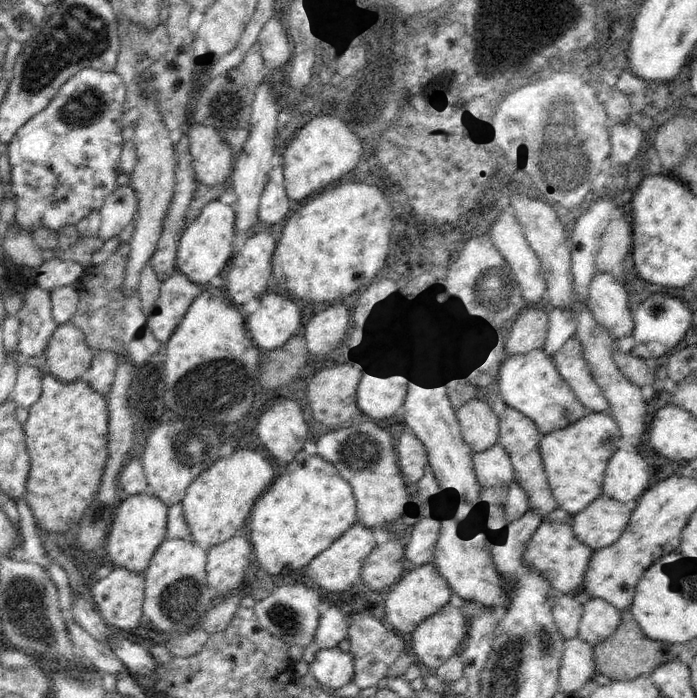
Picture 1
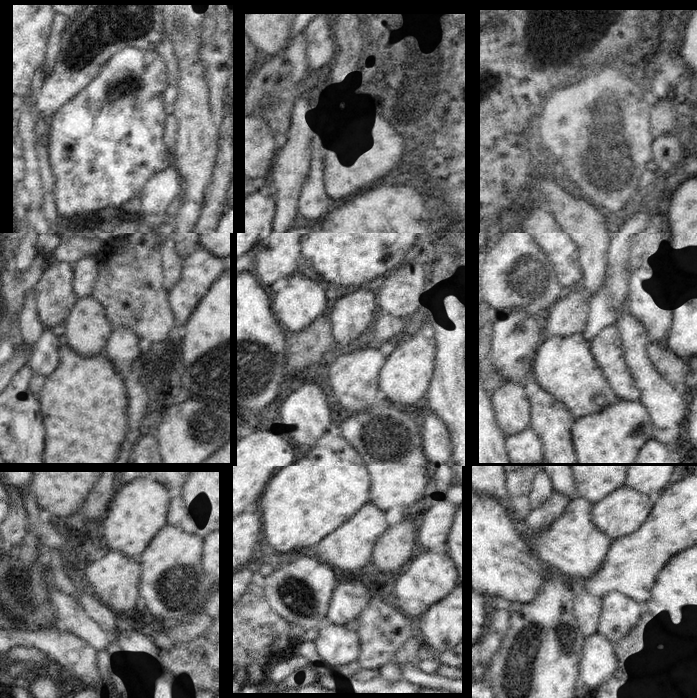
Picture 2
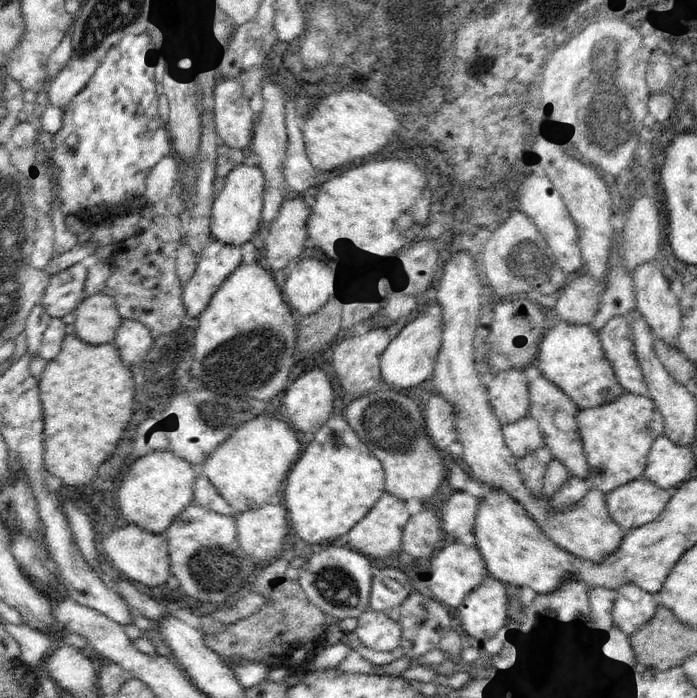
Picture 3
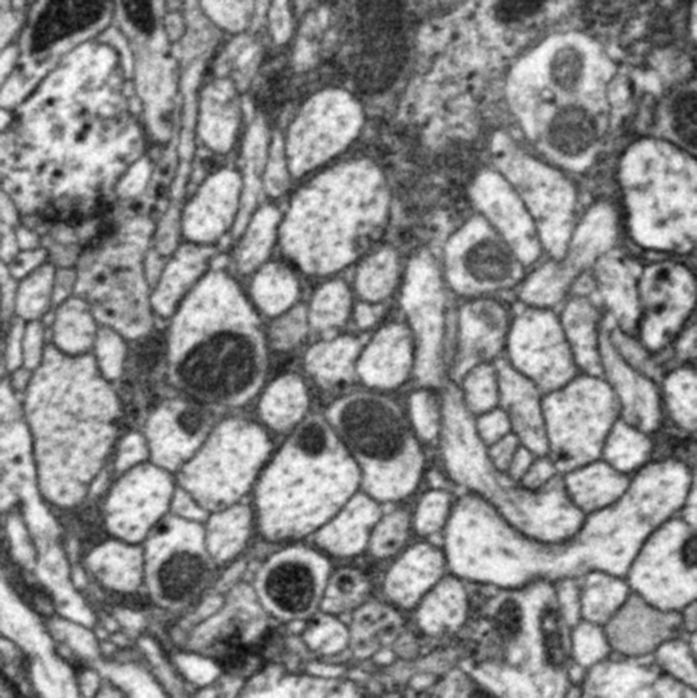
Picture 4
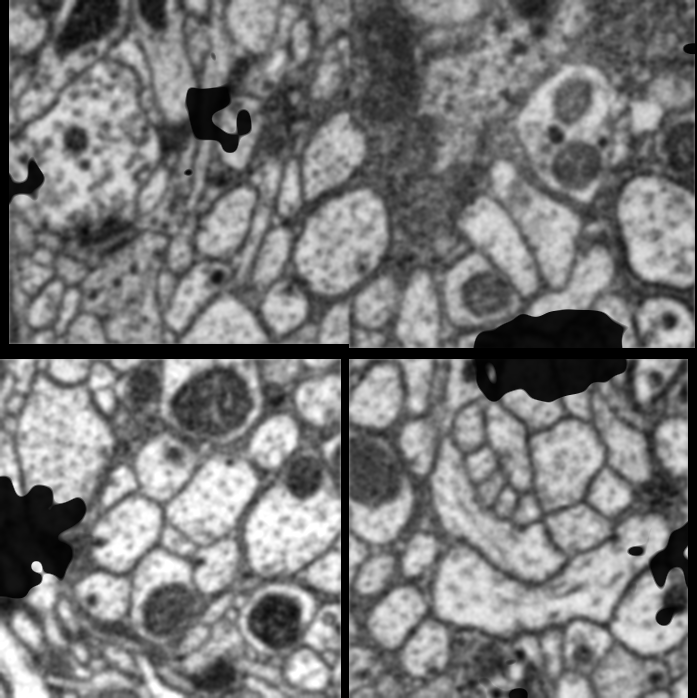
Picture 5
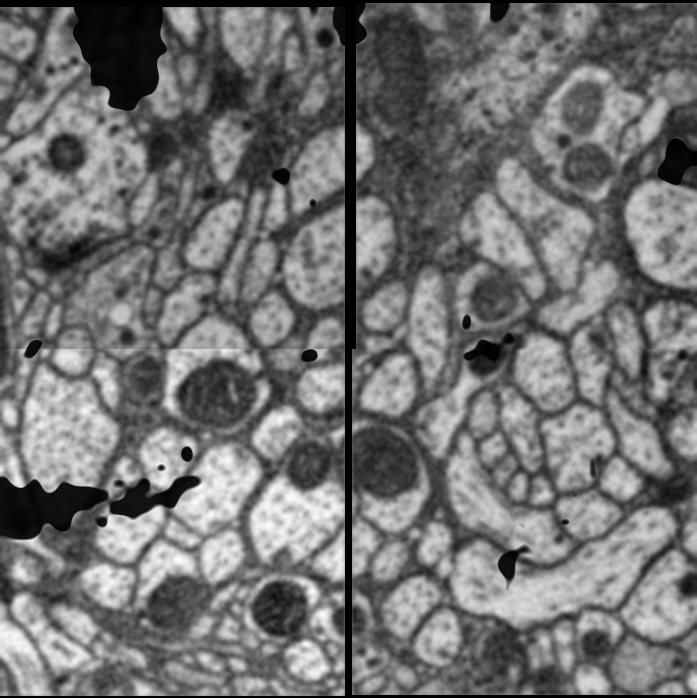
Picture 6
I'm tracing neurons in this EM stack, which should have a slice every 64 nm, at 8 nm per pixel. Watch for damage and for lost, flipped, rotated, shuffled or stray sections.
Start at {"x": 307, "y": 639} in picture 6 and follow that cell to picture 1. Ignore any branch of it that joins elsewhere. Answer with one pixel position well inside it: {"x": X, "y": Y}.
{"x": 332, "y": 667}

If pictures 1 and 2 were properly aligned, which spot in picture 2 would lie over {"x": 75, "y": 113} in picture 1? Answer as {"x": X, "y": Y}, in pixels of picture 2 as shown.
{"x": 118, "y": 92}

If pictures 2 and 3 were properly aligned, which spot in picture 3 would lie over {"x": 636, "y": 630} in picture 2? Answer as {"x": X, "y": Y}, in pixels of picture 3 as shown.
{"x": 649, "y": 621}

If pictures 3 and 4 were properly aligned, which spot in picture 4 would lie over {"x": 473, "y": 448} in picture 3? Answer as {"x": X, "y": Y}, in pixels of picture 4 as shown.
{"x": 448, "y": 442}

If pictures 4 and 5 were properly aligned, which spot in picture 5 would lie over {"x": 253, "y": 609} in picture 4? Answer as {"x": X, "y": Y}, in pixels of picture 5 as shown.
{"x": 236, "y": 642}

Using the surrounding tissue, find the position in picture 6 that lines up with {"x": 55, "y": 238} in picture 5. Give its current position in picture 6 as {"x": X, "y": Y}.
{"x": 42, "y": 250}

